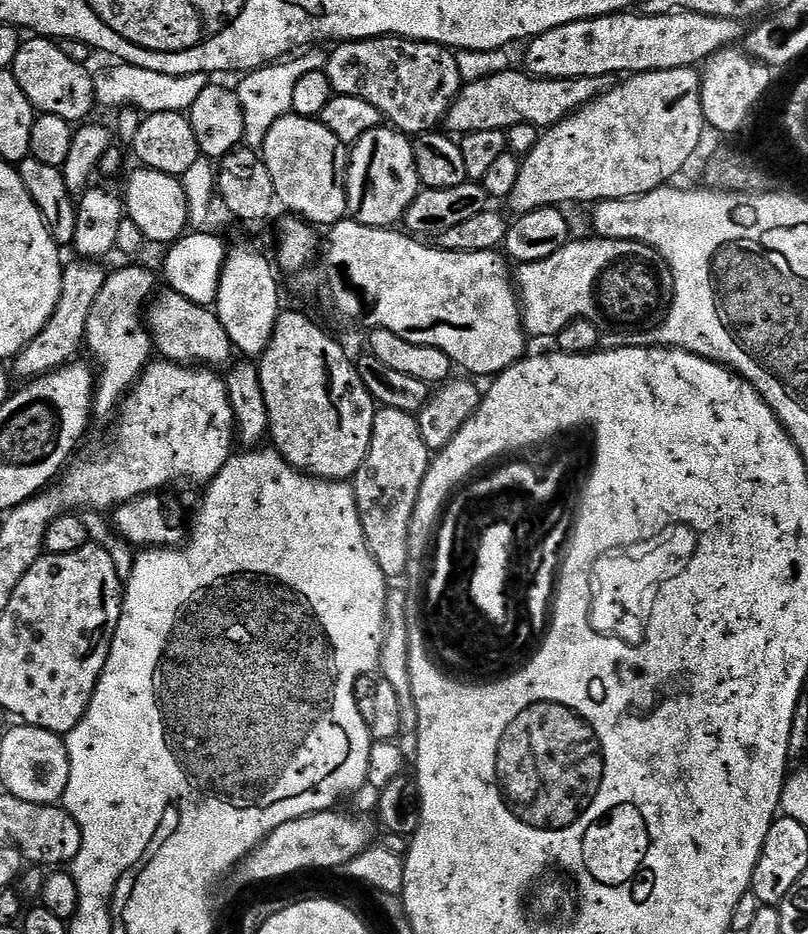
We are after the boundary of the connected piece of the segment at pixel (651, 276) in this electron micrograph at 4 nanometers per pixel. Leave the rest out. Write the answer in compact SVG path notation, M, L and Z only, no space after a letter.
M569 239L558 254L550 254L542 262L522 264L515 269L514 283L518 289L524 318L524 331L529 337L555 338L575 320L590 320L597 326L617 332L656 328L668 317L674 298L674 278L670 266L651 244L637 240Z

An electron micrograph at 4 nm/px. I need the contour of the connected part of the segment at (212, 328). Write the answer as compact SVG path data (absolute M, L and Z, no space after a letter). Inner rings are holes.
M164 290L159 296L160 293L147 305L146 323L155 349L163 359L174 364L207 366L213 370L233 363L234 349L230 334L226 334L226 326L222 326L211 307L190 302L190 298L182 298L182 294L171 290Z

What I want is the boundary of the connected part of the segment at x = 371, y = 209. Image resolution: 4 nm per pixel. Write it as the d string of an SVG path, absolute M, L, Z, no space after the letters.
M381 126L370 130L370 134L362 134L362 138L351 145L348 162L348 216L351 219L371 228L392 228L403 221L405 212L421 191L412 140L405 133L391 126Z

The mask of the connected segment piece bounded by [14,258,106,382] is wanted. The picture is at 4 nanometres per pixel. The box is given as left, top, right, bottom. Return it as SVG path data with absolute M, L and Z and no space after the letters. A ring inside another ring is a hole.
M76 258L64 269L62 278L62 294L58 298L58 306L46 322L46 326L37 336L28 343L15 357L16 372L21 376L21 381L27 382L37 376L45 376L55 368L63 368L65 364L71 364L77 359L76 356L85 347L86 322L90 318L90 306L94 306L94 298L102 294L102 286L106 279L106 272L99 268L96 262L87 259Z

